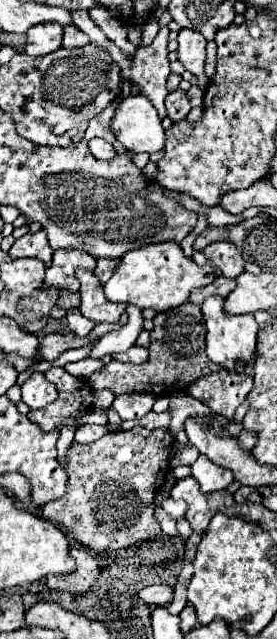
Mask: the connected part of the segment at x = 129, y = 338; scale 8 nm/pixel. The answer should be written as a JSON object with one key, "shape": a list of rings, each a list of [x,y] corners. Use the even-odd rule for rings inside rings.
{"shape":[[[127,305],[127,315],[129,315],[129,321],[127,321],[123,327],[105,333],[105,335],[97,341],[97,345],[91,349],[89,357],[101,359],[101,357],[107,355],[107,353],[113,355],[113,353],[119,353],[119,351],[127,351],[129,347],[135,345],[139,333],[143,331],[143,321],[145,321],[145,319],[143,319],[141,309],[135,307],[135,305]]]}

